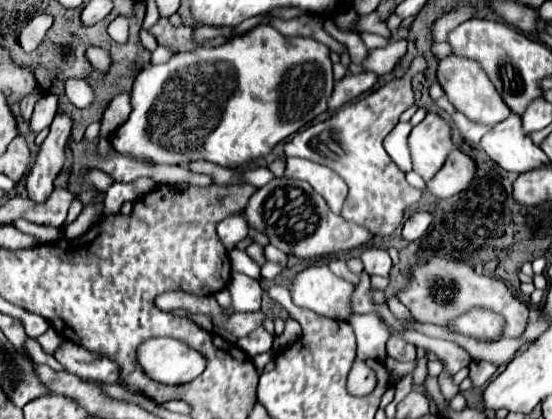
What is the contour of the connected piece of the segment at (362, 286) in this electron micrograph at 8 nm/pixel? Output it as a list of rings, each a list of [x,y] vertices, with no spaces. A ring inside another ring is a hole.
[[[363,273],[361,281],[359,281],[359,285],[355,287],[353,297],[351,297],[351,311],[353,311],[353,313],[381,313],[381,315],[387,319],[389,325],[393,325],[395,329],[401,329],[401,331],[403,331],[403,327],[399,325],[399,321],[395,321],[395,317],[391,315],[391,311],[387,309],[387,305],[385,305],[385,307],[377,307],[375,303],[371,303],[367,291],[369,291],[369,275]]]

